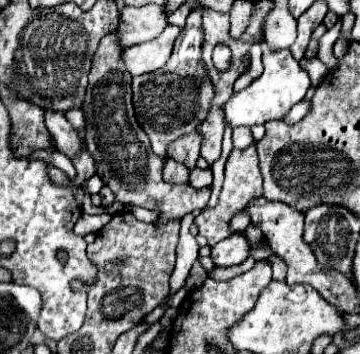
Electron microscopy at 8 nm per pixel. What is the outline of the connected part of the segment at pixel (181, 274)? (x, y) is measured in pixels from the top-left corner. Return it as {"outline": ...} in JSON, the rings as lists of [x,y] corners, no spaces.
{"outline":[[[187,215],[181,221],[181,235],[179,235],[179,245],[177,245],[177,265],[171,275],[171,293],[175,293],[187,279],[191,265],[199,257],[199,245],[195,237],[189,233],[189,227],[193,223],[193,217]]]}

